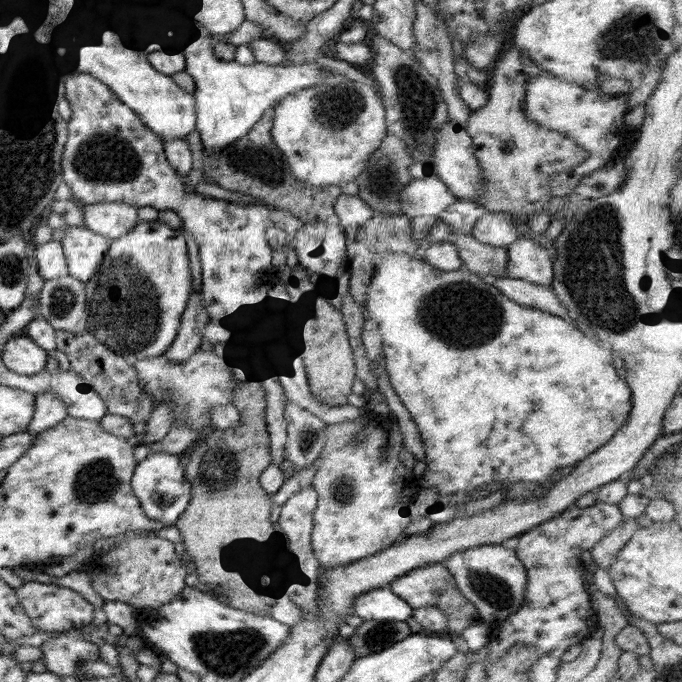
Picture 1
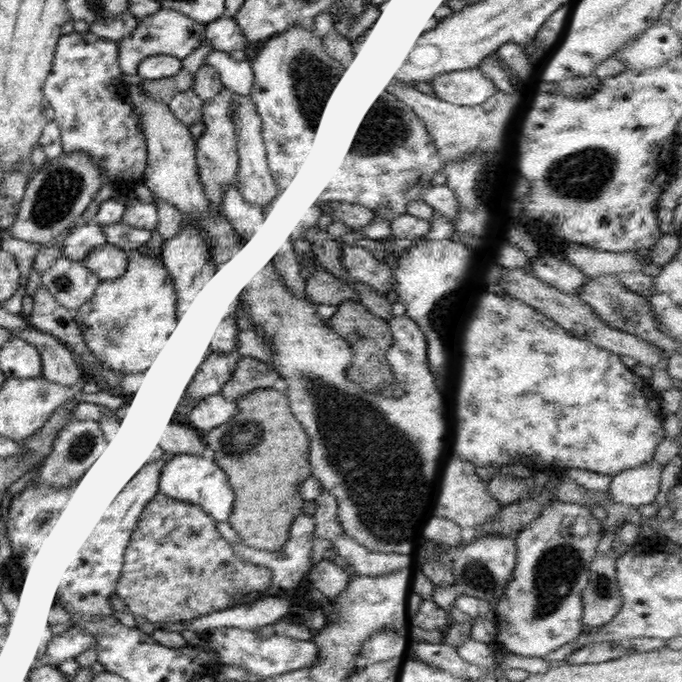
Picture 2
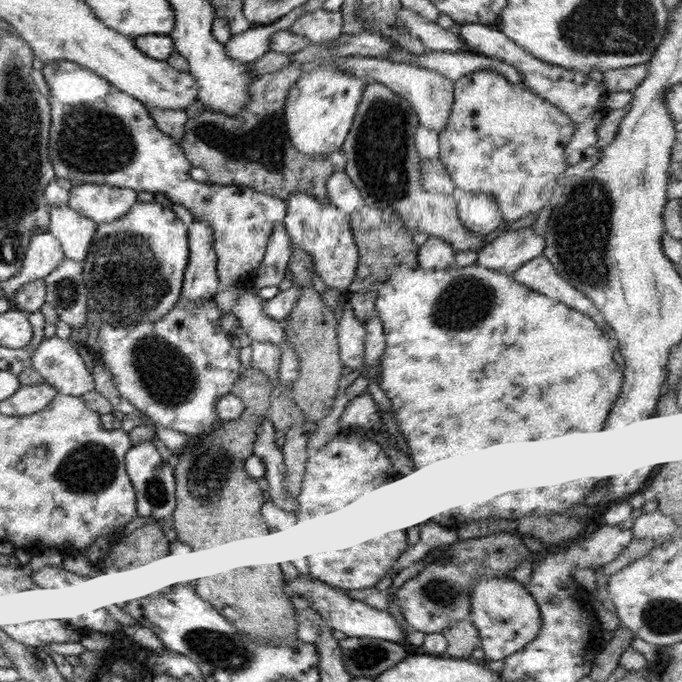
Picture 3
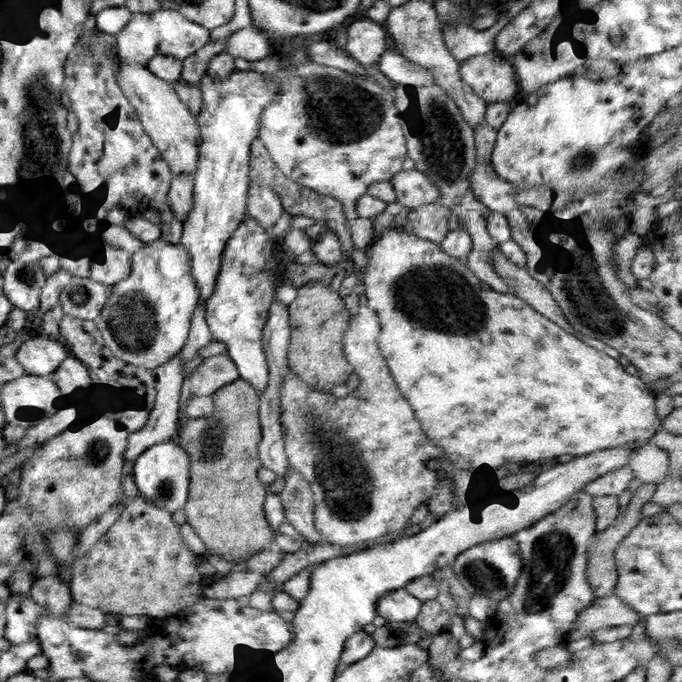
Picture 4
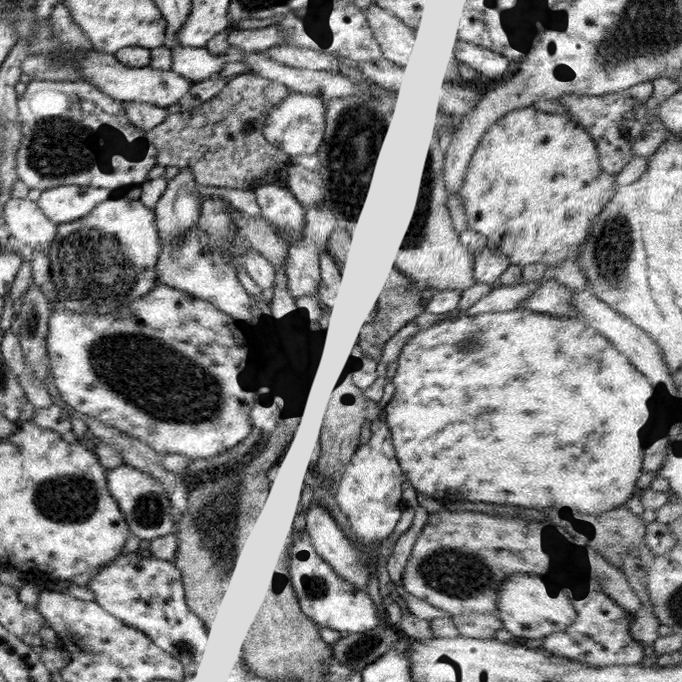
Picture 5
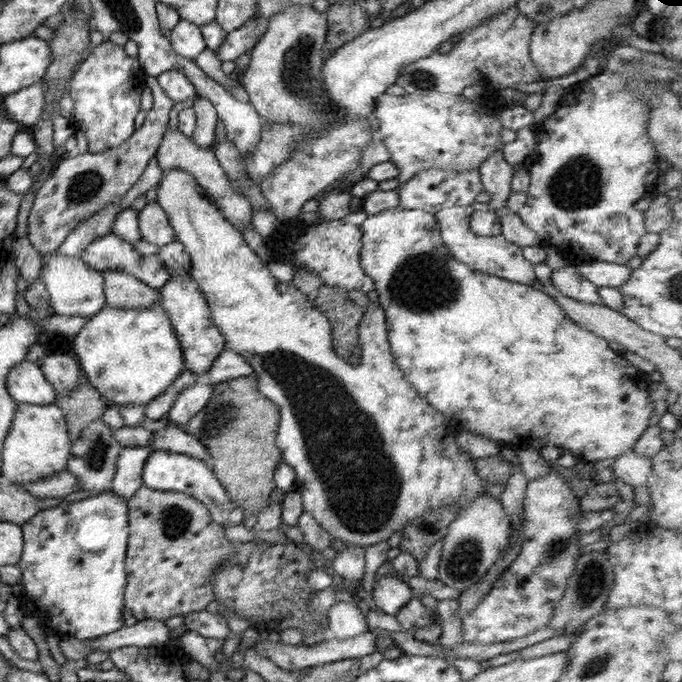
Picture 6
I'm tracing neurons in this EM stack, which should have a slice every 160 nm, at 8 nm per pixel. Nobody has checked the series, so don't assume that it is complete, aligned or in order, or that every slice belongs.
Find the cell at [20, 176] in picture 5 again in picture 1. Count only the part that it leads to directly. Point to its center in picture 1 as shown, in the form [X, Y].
[109, 157]

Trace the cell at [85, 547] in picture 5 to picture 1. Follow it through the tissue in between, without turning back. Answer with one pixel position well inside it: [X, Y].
[73, 485]

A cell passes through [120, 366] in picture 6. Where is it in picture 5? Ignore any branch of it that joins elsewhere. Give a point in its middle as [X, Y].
[101, 260]

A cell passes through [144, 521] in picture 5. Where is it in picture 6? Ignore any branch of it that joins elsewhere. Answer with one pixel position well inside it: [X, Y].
[164, 471]

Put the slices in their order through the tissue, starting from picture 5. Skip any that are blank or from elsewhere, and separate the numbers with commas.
5, 3, 1, 4, 2, 6

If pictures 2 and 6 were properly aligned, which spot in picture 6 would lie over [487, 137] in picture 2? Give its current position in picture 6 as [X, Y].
[441, 121]

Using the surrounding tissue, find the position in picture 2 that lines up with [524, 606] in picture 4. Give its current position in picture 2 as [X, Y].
[529, 618]

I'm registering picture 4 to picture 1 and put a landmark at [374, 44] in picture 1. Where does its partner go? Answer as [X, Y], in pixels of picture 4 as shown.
[389, 52]

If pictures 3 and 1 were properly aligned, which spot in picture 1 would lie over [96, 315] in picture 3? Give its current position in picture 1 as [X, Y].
[96, 333]

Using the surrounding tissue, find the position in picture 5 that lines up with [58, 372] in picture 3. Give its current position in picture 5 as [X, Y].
[20, 384]

